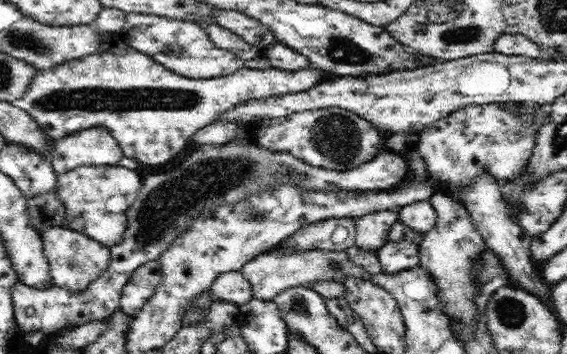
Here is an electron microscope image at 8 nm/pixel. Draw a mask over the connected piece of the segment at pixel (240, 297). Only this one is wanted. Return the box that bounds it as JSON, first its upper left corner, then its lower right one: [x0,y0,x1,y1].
[211,271,254,305]

